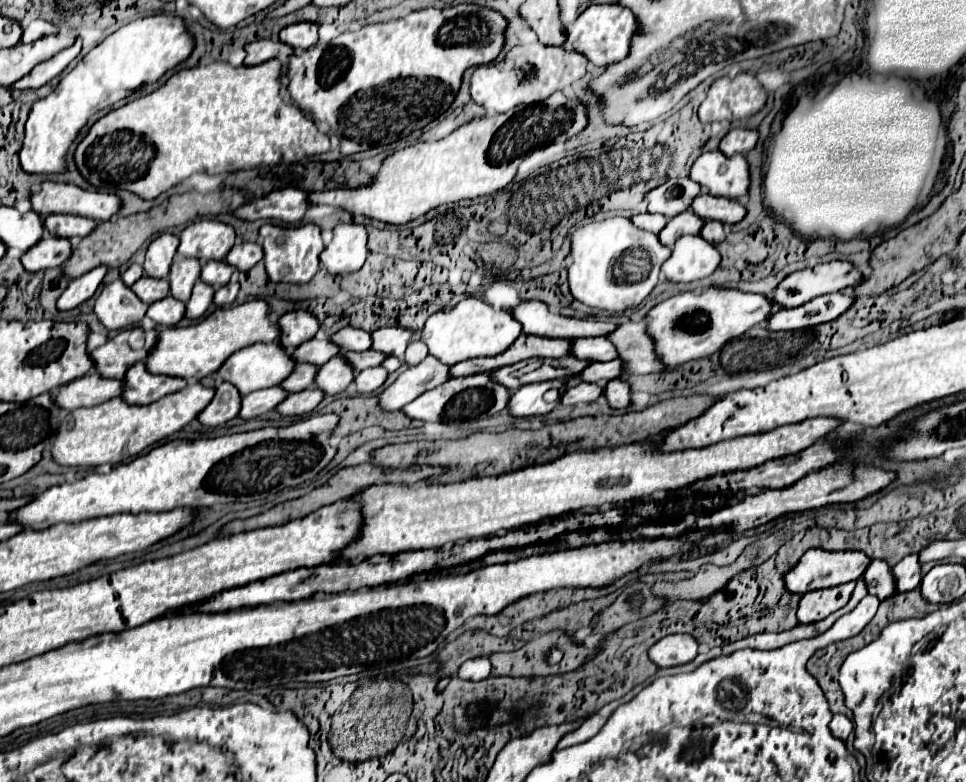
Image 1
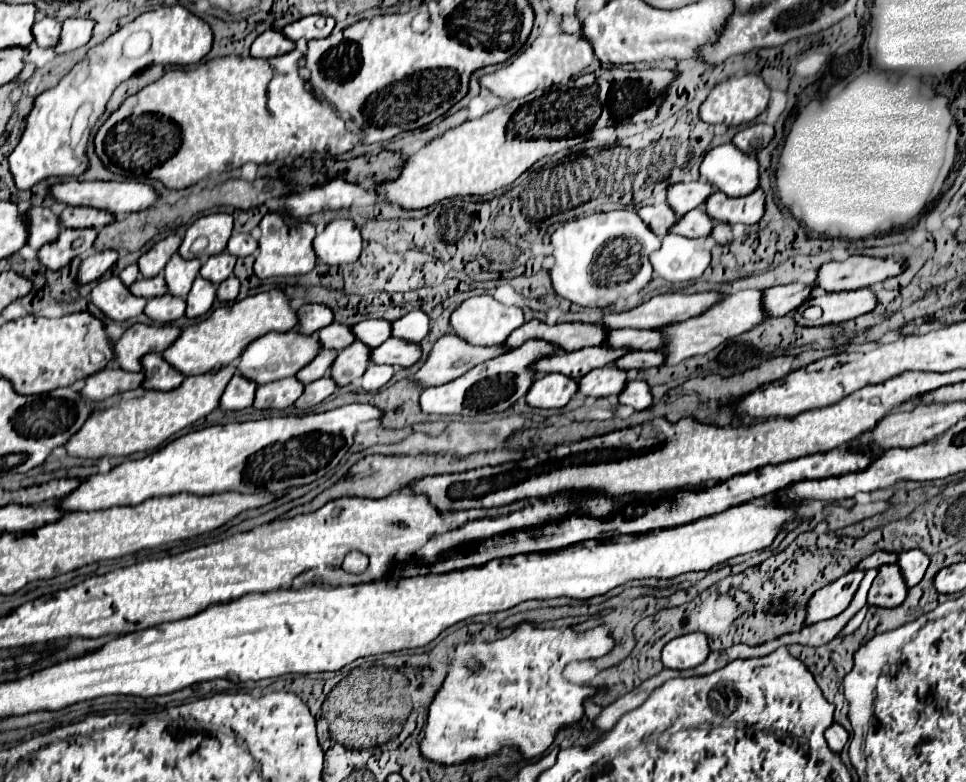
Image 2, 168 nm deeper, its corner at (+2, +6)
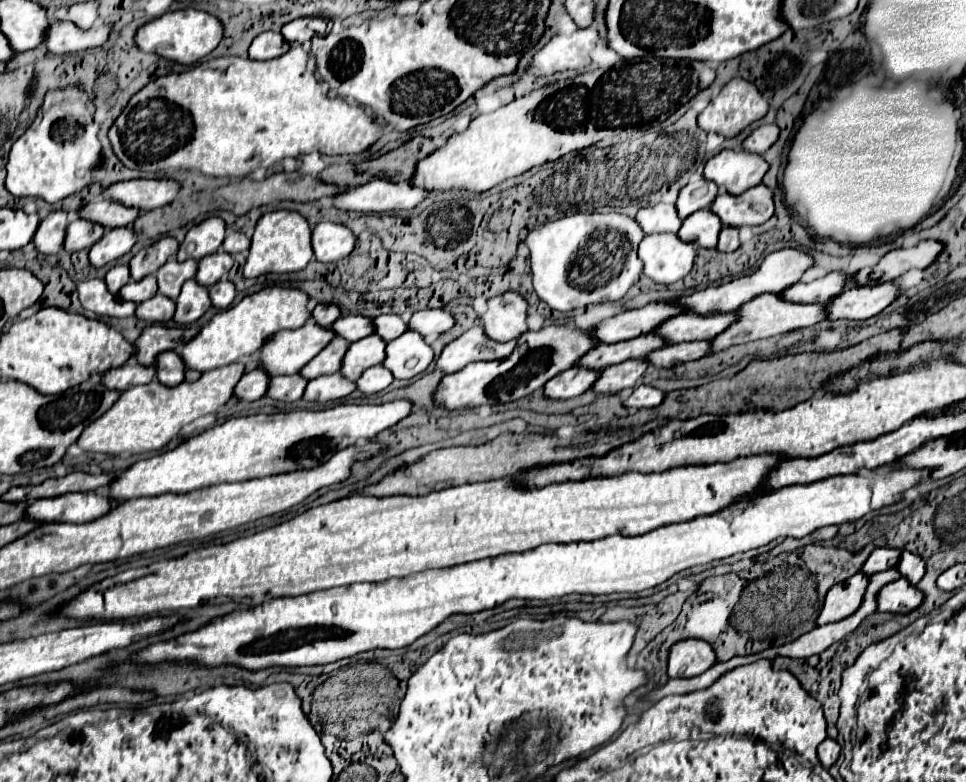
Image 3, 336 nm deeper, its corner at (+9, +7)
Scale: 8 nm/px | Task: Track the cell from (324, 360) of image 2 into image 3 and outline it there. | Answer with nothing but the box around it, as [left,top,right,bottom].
[301,337,349,379]

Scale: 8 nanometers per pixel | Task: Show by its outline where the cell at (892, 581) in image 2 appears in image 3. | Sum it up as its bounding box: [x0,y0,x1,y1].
[879,577,925,613]

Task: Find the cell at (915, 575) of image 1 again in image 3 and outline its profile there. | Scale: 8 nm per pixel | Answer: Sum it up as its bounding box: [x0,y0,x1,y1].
[897,551,925,585]

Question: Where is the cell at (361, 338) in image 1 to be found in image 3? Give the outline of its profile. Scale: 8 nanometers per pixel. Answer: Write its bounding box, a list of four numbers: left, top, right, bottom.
[375,315,409,341]

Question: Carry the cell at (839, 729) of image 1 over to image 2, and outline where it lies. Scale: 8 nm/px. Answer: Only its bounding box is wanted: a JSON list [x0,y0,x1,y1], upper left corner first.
[826,722,848,752]

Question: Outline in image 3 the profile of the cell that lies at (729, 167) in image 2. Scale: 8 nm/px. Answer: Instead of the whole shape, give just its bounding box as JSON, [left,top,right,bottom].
[705,149,769,195]

